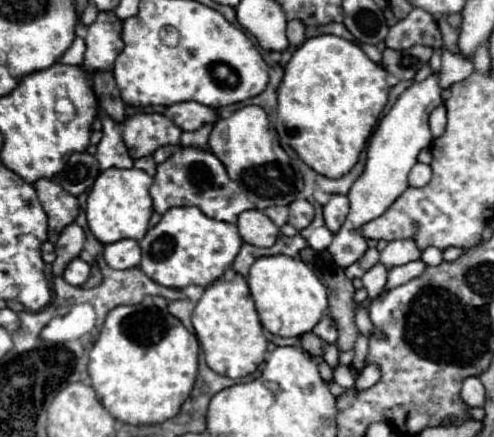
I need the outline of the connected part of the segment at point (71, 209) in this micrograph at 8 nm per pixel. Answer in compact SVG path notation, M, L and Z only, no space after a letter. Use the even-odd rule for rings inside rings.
M39 180L35 182L37 196L41 200L41 206L49 218L49 242L55 244L61 236L61 232L75 222L79 214L79 202L75 196L67 194L59 184L51 180Z

